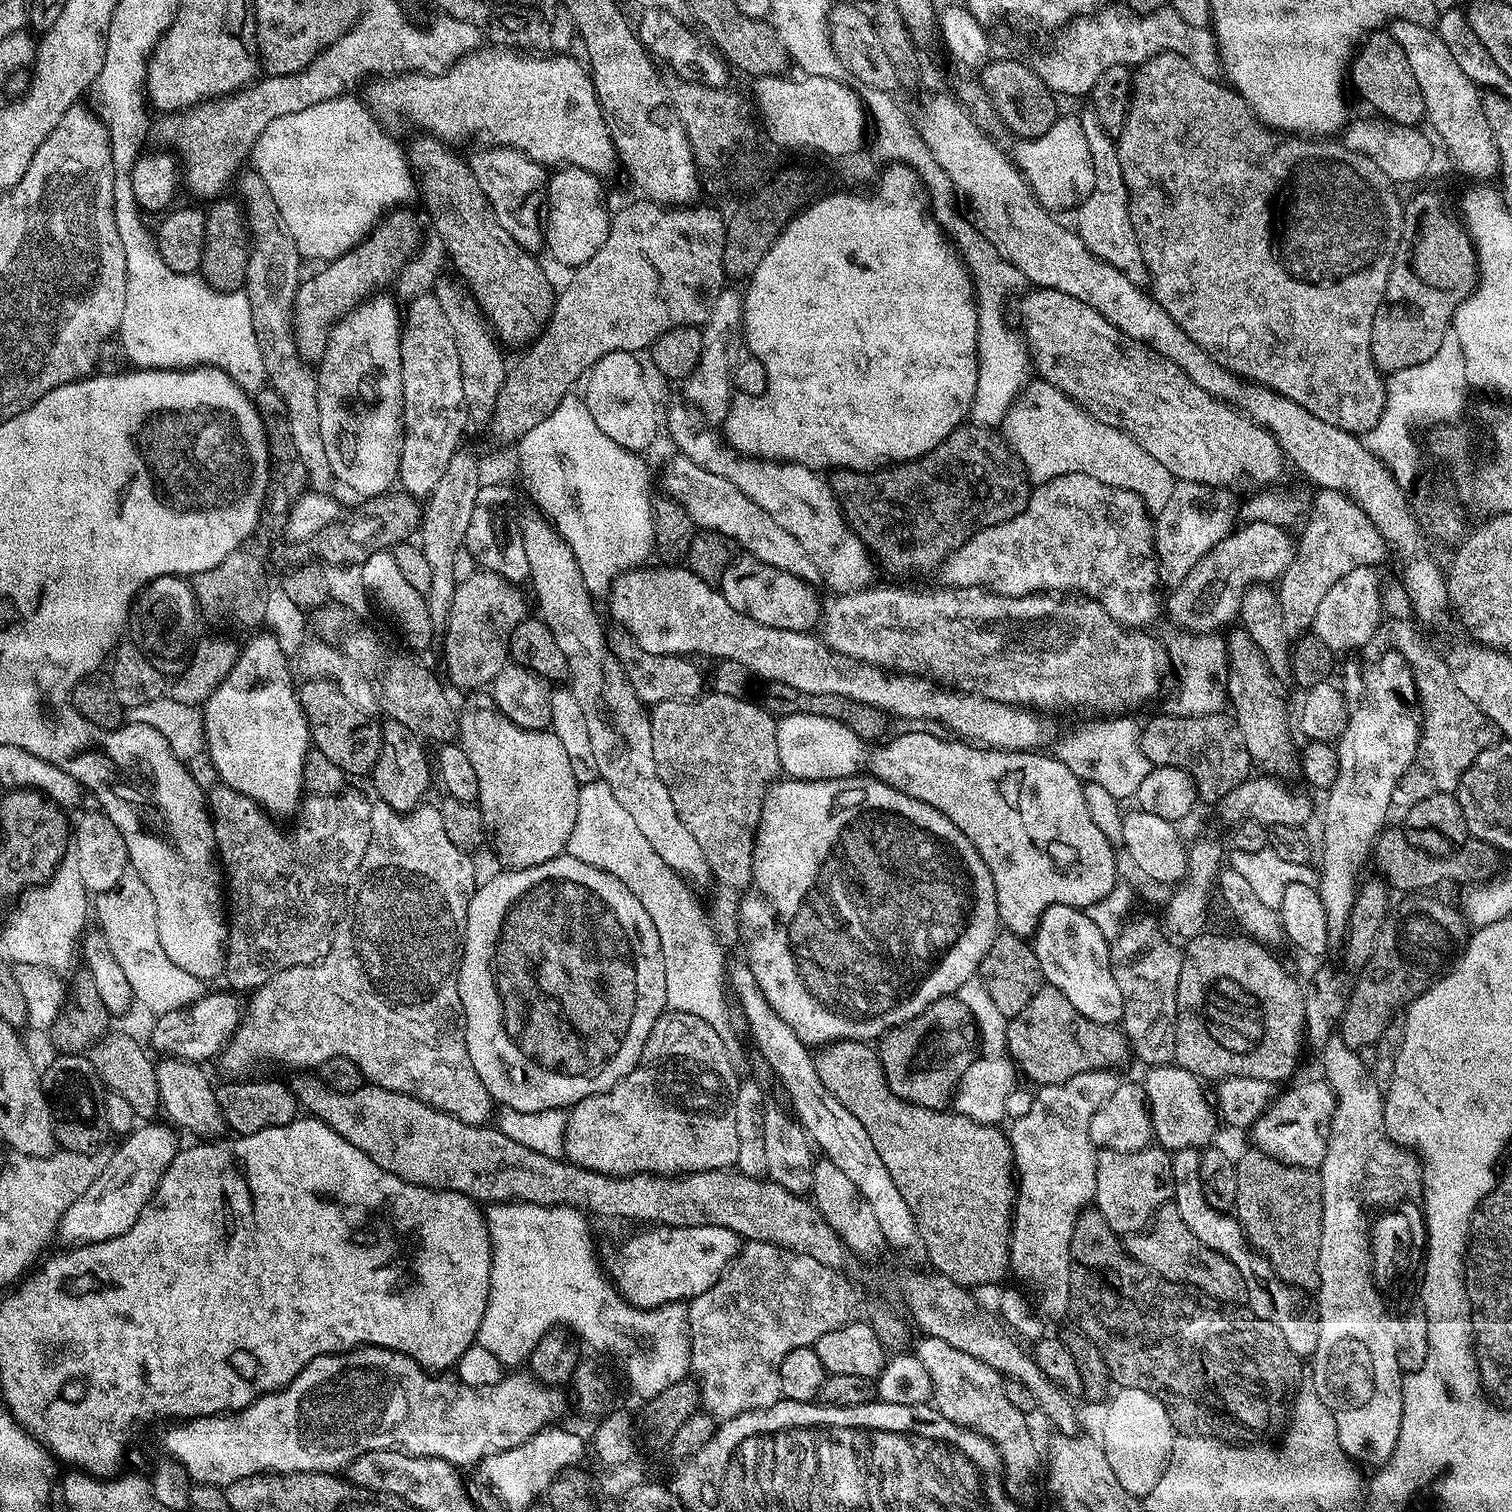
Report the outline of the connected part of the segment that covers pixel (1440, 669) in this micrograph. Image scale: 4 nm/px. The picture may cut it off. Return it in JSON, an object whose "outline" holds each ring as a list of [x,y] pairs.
{"outline":[[[1411,619],[1409,620],[1392,620],[1388,624],[1388,640],[1392,643],[1389,645],[1395,651],[1400,652],[1404,656],[1404,661],[1411,666],[1412,677],[1416,683],[1418,704],[1422,709],[1420,745],[1415,758],[1412,759],[1411,766],[1405,770],[1404,776],[1396,781],[1396,789],[1392,795],[1392,807],[1396,810],[1407,810],[1418,806],[1418,802],[1422,802],[1422,798],[1430,798],[1430,794],[1455,793],[1459,786],[1459,780],[1466,774],[1467,768],[1482,750],[1486,750],[1494,743],[1494,737],[1492,737],[1492,732],[1494,736],[1494,725],[1488,719],[1488,715],[1482,710],[1478,710],[1478,706],[1474,706],[1474,702],[1470,702],[1470,698],[1466,698],[1466,694],[1462,694],[1462,690],[1458,690],[1458,686],[1448,674],[1448,663],[1444,661],[1443,655],[1439,651],[1436,653],[1424,641],[1423,634],[1419,632],[1421,629]]]}

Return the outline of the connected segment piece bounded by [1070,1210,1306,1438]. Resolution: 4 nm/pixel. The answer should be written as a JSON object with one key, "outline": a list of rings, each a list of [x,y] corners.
{"outline":[[[1086,1210],[1080,1216],[1074,1230],[1074,1238],[1070,1242],[1070,1312],[1073,1317],[1076,1315],[1075,1323],[1080,1331],[1085,1332],[1092,1339],[1094,1346],[1098,1346],[1098,1350],[1102,1350],[1102,1358],[1104,1365],[1108,1368],[1111,1383],[1121,1388],[1133,1387],[1152,1394],[1168,1408],[1177,1433],[1190,1436],[1236,1438],[1232,1436],[1244,1436],[1249,1432],[1252,1436],[1260,1436],[1256,1438],[1268,1438],[1264,1436],[1276,1436],[1283,1428],[1285,1431],[1293,1415],[1294,1405],[1301,1391],[1300,1379],[1303,1376],[1305,1379],[1306,1368],[1305,1365],[1304,1368],[1300,1365],[1303,1364],[1301,1357],[1296,1356],[1294,1350],[1290,1350],[1290,1346],[1286,1346],[1286,1338],[1282,1338],[1282,1330],[1278,1330],[1274,1322],[1266,1322],[1266,1318],[1258,1318],[1247,1307],[1221,1304],[1220,1301],[1204,1292],[1189,1291],[1185,1285],[1175,1284],[1172,1280],[1151,1272],[1145,1264],[1139,1264],[1133,1256],[1125,1252],[1121,1237],[1110,1230],[1102,1214],[1095,1210]]]}

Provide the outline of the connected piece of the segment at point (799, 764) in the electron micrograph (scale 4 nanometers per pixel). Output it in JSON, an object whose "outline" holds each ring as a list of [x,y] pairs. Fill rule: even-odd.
{"outline":[[[814,715],[779,717],[776,726],[780,767],[794,780],[837,780],[855,776],[861,771],[860,748],[862,741],[854,730],[834,722],[834,718]]]}

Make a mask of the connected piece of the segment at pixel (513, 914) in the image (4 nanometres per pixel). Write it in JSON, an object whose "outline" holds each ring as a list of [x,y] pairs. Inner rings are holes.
{"outline":[[[561,854],[538,866],[500,870],[497,876],[490,877],[485,884],[483,881],[470,898],[464,931],[464,953],[458,974],[458,998],[464,1011],[464,1041],[470,1062],[474,1062],[474,1070],[478,1078],[482,1078],[482,1086],[486,1086],[497,1105],[526,1112],[551,1108],[571,1109],[573,1104],[582,1102],[582,1098],[610,1090],[615,1084],[622,1082],[622,1078],[626,1078],[630,1070],[636,1068],[650,1038],[650,1030],[654,1030],[654,1022],[658,1022],[658,1018],[668,1008],[666,966],[658,930],[654,930],[654,922],[650,922],[650,914],[646,914],[642,902],[638,902],[638,898],[634,898],[634,894],[630,894],[630,890],[626,890],[626,886],[622,886],[622,882],[618,882],[614,874],[586,866],[586,862],[578,862],[578,858],[573,856]]]}

